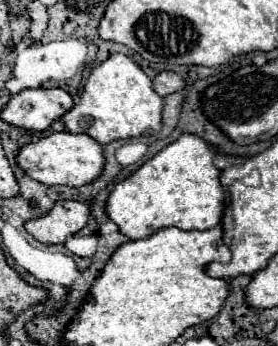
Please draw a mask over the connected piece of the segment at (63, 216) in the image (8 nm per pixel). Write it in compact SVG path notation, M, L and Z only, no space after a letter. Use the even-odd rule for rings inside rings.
M58 201L46 215L26 221L24 227L40 243L62 243L86 225L88 215L90 209L86 203Z

